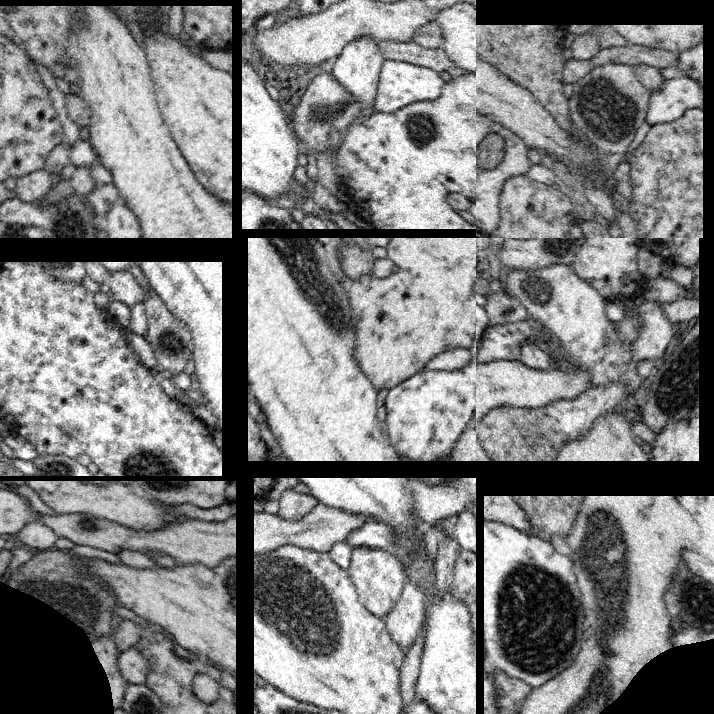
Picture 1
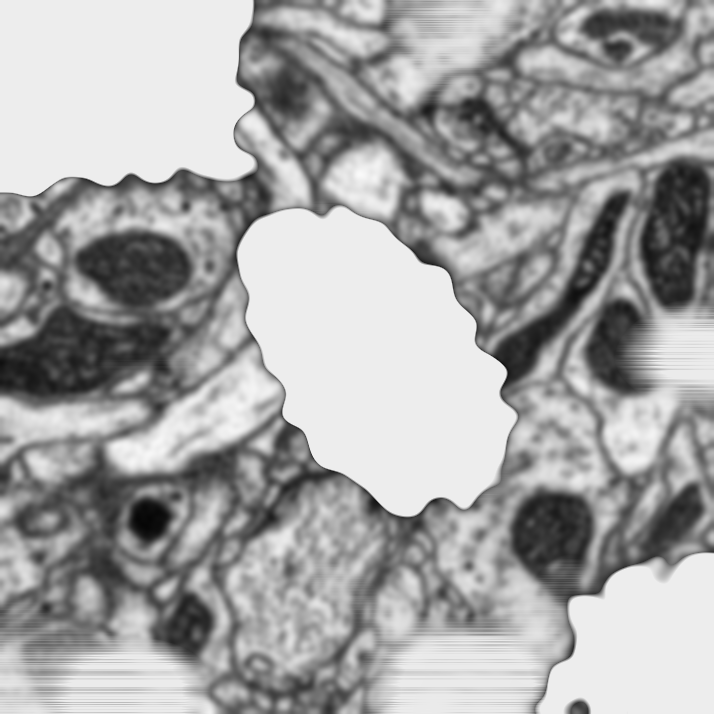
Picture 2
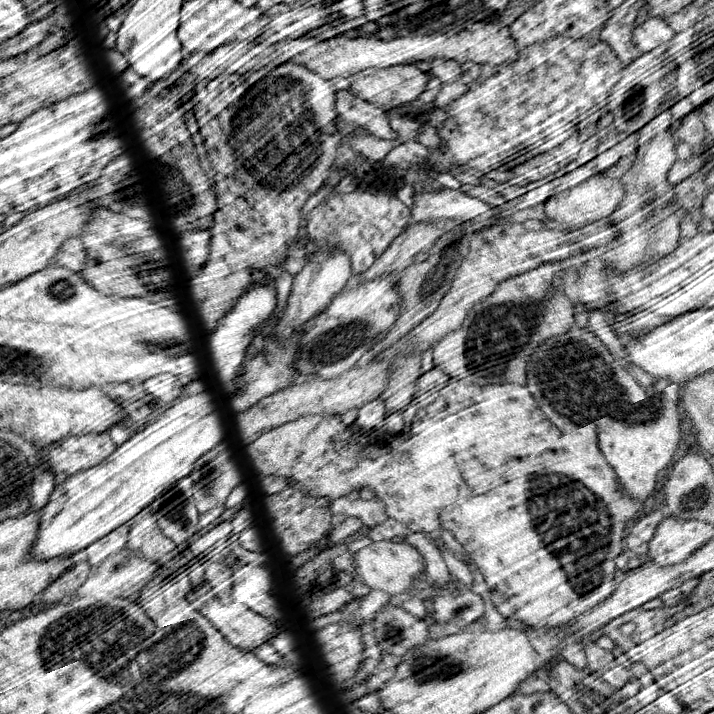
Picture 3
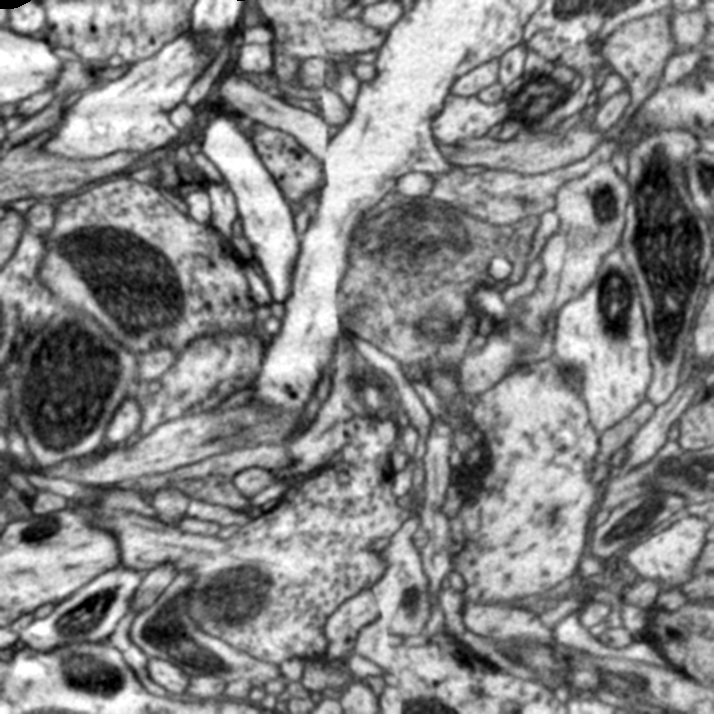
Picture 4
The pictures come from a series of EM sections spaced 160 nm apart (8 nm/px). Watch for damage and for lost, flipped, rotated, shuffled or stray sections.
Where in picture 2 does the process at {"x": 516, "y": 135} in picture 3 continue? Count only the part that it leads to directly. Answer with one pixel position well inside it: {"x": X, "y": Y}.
{"x": 548, "y": 111}

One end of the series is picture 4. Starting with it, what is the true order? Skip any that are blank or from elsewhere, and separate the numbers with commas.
4, 2, 3, 1

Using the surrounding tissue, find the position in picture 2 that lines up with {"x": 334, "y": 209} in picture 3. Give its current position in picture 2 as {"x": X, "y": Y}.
{"x": 362, "y": 185}

